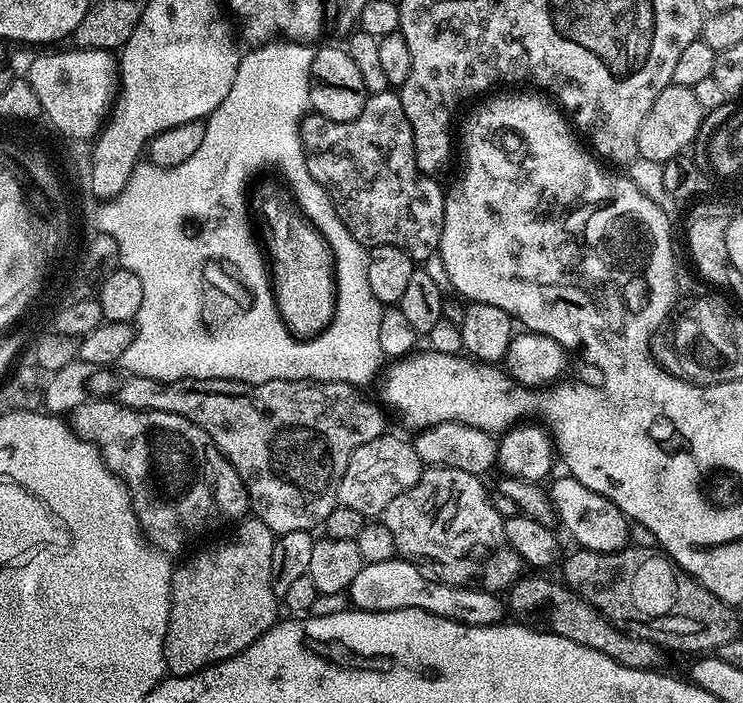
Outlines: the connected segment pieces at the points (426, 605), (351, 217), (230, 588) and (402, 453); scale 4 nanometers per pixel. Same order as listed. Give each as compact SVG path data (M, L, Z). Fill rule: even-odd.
M393 558L386 562L364 564L348 587L348 598L353 609L362 612L389 612L390 610L426 610L447 620L466 626L490 626L505 619L506 604L495 592L481 588L459 588L456 584L444 584L420 571L408 560Z
M395 91L373 92L368 97L366 106L358 118L350 122L334 122L325 116L309 114L300 121L300 141L304 144L304 155L306 156L306 166L314 178L328 191L328 197L332 199L336 206L336 213L341 222L350 230L350 234L359 244L365 246L398 246L407 256L411 256L413 261L423 262L438 252L440 239L442 238L442 226L444 225L444 198L445 189L436 185L437 181L431 176L424 176L416 165L414 158L414 138L410 130L410 122L406 122L406 110L402 110L402 102Z
M255 518L245 519L237 528L240 529L233 540L190 557L172 573L172 601L170 618L166 622L164 666L173 677L190 678L211 664L237 656L277 623L278 597L272 589L272 559L277 533L272 532L266 522Z
M385 434L374 438L374 442L366 442L350 454L350 462L346 462L346 474L342 474L342 482L338 486L336 499L339 507L358 510L365 518L379 517L414 482L418 482L422 465L416 445L411 439L403 440L400 436Z

